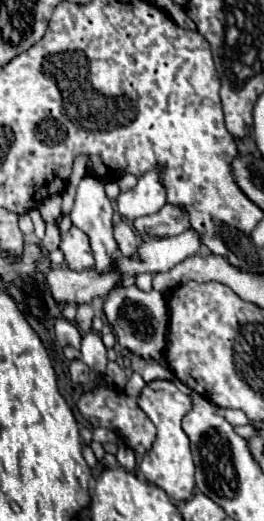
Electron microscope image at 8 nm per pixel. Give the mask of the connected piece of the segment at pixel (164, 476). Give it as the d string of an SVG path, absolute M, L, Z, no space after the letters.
M152 381L142 389L138 405L152 419L152 423L158 429L152 449L140 461L142 475L150 483L162 487L172 501L190 499L194 493L194 463L192 463L188 435L184 435L184 429L182 429L184 415L188 415L188 411L192 411L190 397L184 395L172 381Z

